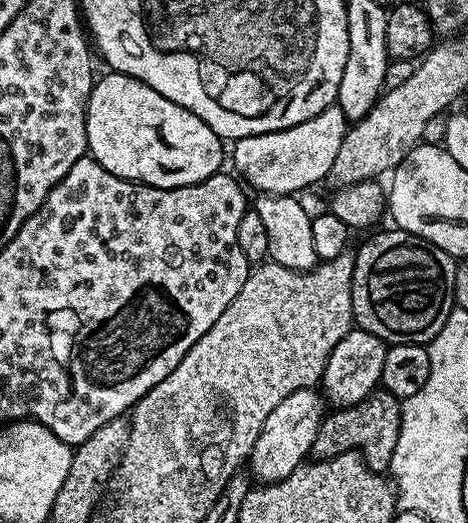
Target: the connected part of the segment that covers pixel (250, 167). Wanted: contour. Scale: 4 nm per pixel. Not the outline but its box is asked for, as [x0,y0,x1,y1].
[233,104,347,195]

